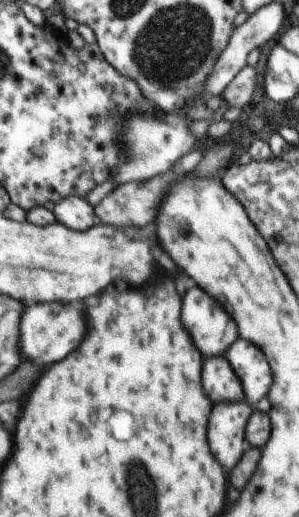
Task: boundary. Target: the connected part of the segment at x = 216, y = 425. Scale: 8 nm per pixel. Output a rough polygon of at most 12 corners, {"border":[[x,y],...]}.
{"border":[[243,401],[215,404],[211,454],[231,470],[247,444],[251,408]]}

